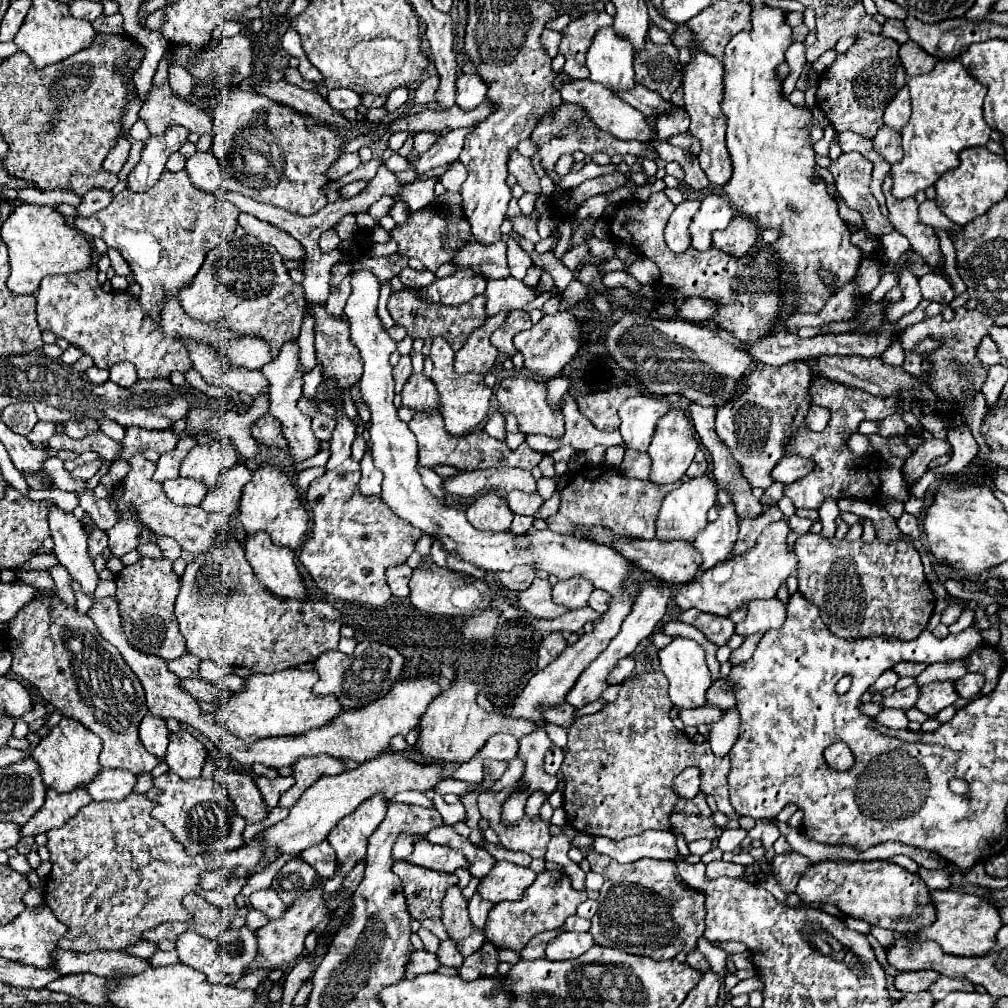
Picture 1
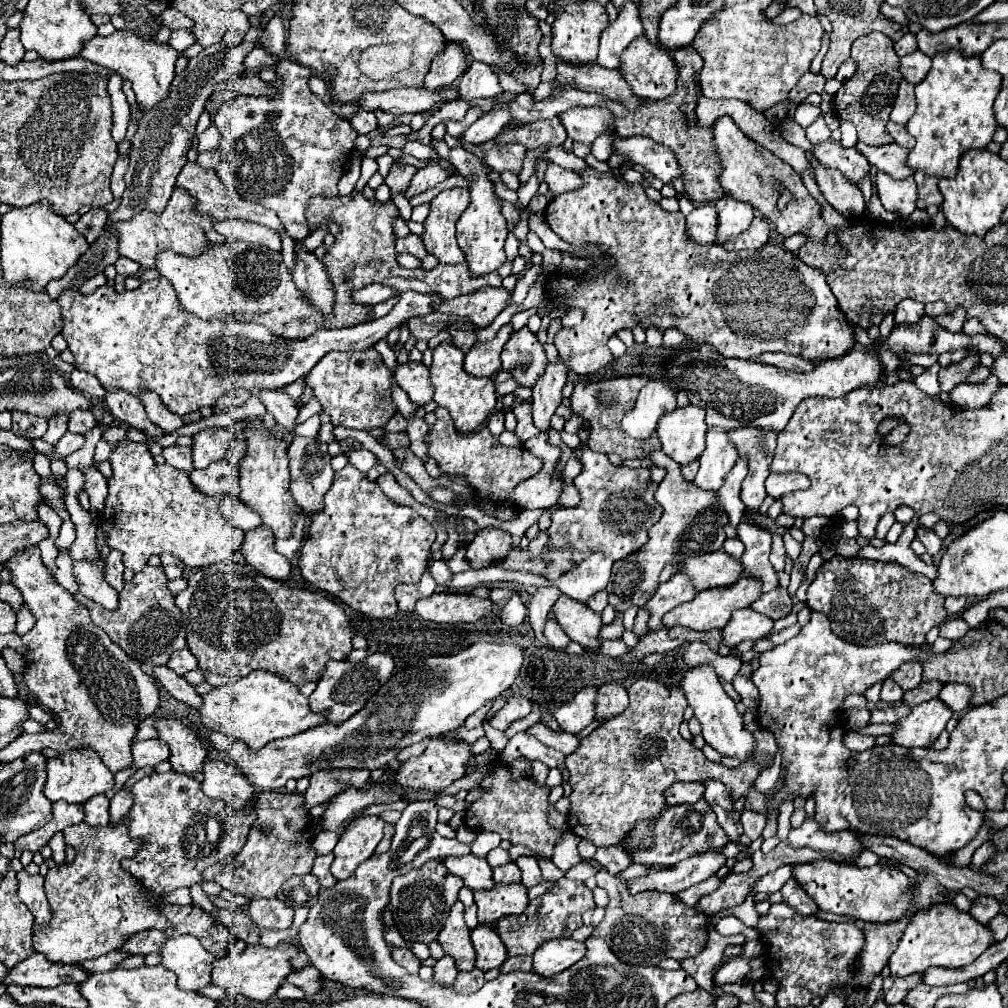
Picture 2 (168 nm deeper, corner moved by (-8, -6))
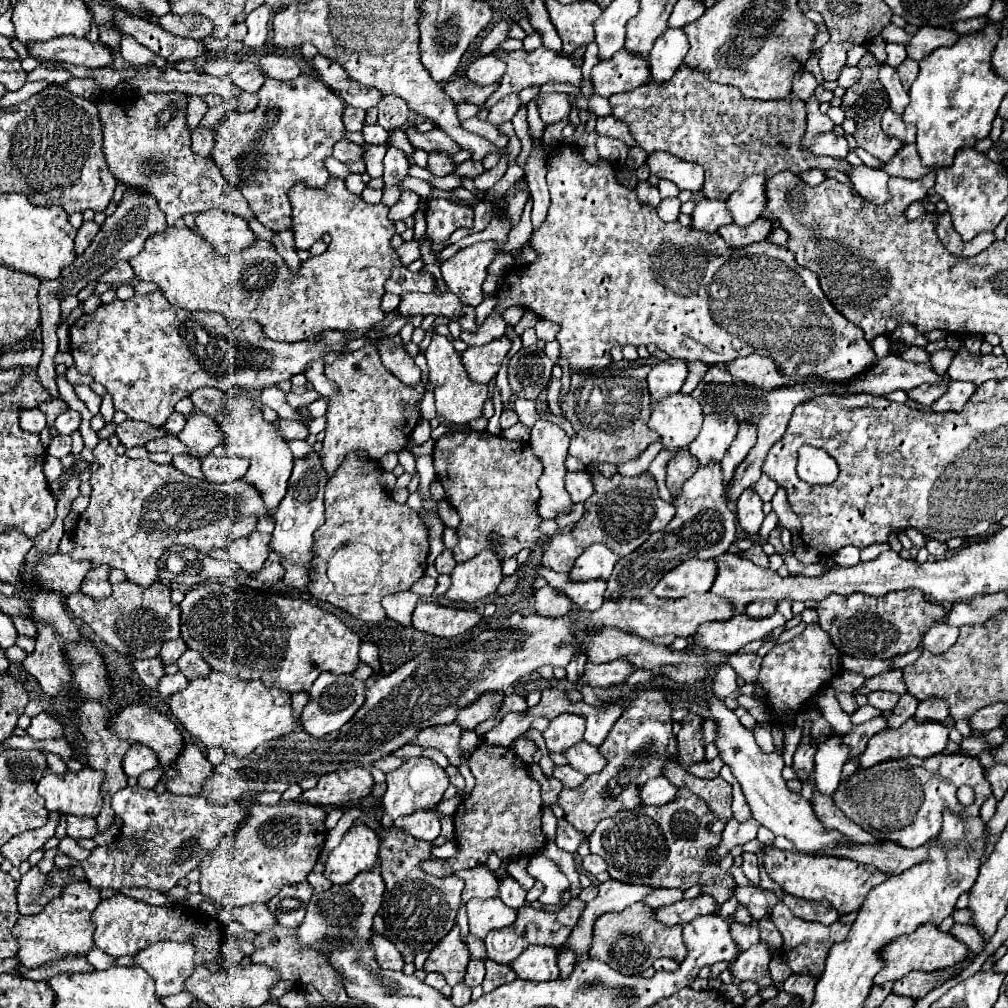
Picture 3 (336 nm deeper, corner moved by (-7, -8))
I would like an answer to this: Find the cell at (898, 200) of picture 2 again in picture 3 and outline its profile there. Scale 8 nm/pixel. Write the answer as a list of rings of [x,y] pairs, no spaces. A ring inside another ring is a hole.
[[[866,165],[860,167],[852,167],[846,177],[850,179],[852,187],[858,191],[858,195],[862,195],[864,199],[868,199],[874,205],[886,203],[888,201],[888,175],[884,171],[876,171],[870,169]]]

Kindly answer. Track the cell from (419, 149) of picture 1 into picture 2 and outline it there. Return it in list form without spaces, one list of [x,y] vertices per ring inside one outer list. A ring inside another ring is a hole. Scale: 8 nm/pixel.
[[[393,165],[387,179],[385,179],[385,183],[391,185],[393,193],[399,193],[399,191],[409,187],[409,181],[411,181],[413,173],[417,173],[417,167],[413,167],[413,165],[401,165],[401,167]]]

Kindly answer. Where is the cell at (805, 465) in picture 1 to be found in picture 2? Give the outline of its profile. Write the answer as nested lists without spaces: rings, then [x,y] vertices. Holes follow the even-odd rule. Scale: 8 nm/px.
[[[771,473],[765,481],[767,495],[771,495],[775,499],[783,497],[787,493],[793,493],[793,491],[809,489],[809,485],[811,485],[811,479],[801,473]]]

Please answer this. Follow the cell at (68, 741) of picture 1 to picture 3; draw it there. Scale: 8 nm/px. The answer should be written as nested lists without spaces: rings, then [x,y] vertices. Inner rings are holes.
[[[84,767],[78,773],[68,771],[64,777],[44,775],[38,783],[38,795],[44,797],[48,811],[76,817],[98,817],[102,807],[100,771]]]

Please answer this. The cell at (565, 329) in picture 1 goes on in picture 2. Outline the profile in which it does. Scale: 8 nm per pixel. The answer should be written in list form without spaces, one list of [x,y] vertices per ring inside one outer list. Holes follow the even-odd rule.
[[[557,357],[557,363],[547,363],[545,373],[533,385],[533,421],[539,431],[549,429],[549,419],[561,405],[561,389],[567,381],[569,365]]]

